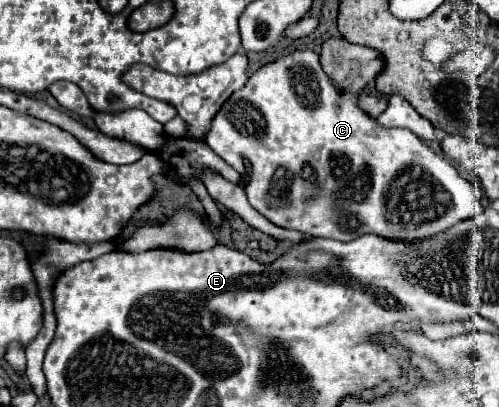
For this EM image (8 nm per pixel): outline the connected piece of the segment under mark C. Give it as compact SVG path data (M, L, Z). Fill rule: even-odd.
M295 50L287 56L277 58L271 64L261 66L255 74L251 74L249 82L237 90L233 96L229 96L229 100L225 100L225 104L221 106L221 110L217 112L217 116L213 118L213 124L209 126L209 132L205 132L205 142L225 160L229 162L235 170L241 170L243 176L247 176L247 184L245 184L245 192L247 192L247 200L249 204L263 214L269 222L273 222L275 226L281 228L289 228L289 230L299 230L303 234L309 236L325 236L325 238L335 238L335 240L353 240L361 234L367 232L375 232L381 234L385 238L399 238L399 240L421 240L427 236L433 236L445 228L449 228L451 224L455 224L457 220L467 220L467 218L475 218L481 212L481 200L479 200L479 192L465 180L459 176L459 172L441 156L437 156L423 140L419 140L411 130L407 128L387 128L381 126L377 122L377 118L369 116L363 108L359 108L357 104L357 94L345 92L341 88L337 88L335 82L331 82L331 78L323 72L321 64L319 64L319 54L313 50ZM245 162L251 164L251 170L247 170ZM403 172L403 184L395 184L397 176Z

